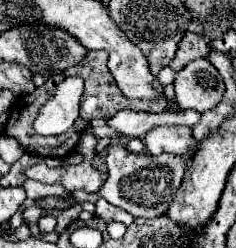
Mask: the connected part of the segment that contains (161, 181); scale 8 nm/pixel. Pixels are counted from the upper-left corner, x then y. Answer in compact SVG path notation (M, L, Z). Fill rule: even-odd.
M109 145L107 149L107 181L103 189L99 189L99 195L105 197L111 205L131 213L133 217L145 217L153 219L159 215L165 215L169 209L171 199L175 197L183 173L187 169L187 163L191 161L193 151L187 153L187 157L179 157L173 153L163 153L159 157L151 157L149 153L131 153L123 145Z

